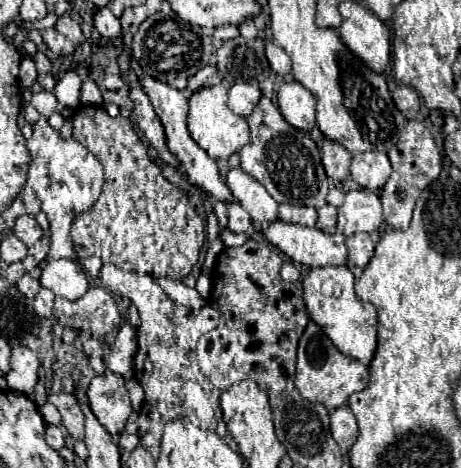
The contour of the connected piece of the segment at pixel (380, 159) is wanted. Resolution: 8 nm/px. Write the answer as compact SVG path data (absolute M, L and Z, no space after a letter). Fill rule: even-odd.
M366 151L360 155L352 157L352 179L374 193L380 193L384 183L392 175L392 165L386 157L386 153L376 153L376 151Z

